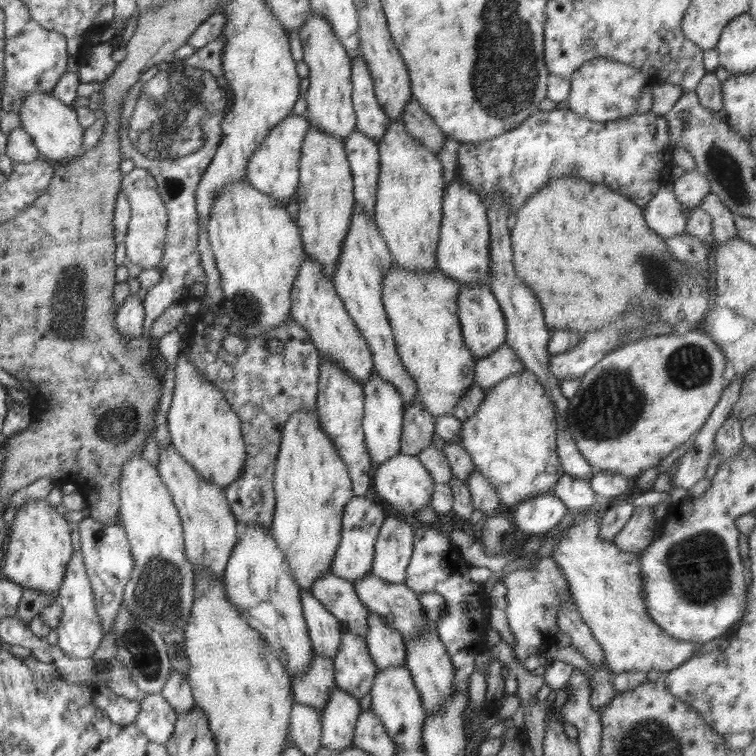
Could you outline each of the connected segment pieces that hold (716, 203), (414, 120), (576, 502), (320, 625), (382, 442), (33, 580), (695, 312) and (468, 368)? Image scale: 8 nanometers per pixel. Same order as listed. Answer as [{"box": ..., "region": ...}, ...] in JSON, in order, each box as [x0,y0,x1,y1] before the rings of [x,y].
[{"box":[699,192,736,245],"region":[[[712,192],[708,193],[702,199],[699,207],[711,216],[712,236],[718,245],[722,245],[728,239],[736,237],[735,216],[729,208],[724,206],[724,203],[718,198],[718,195]]]},{"box":[402,97,446,154],"region":[[[414,97],[410,98],[403,110],[402,120],[406,132],[437,154],[441,150],[446,136],[434,123],[434,119],[424,111]]]},{"box":[553,473,596,514],"region":[[[564,473],[553,486],[554,494],[567,506],[570,511],[582,514],[596,502],[596,493],[584,479]]]},{"box":[301,589,342,660],"region":[[[306,589],[301,590],[301,606],[313,653],[334,660],[342,637],[341,622]]]},{"box":[362,371,404,473],"region":[[[372,371],[365,384],[363,384],[365,392],[362,431],[364,431],[364,439],[367,450],[372,459],[372,473],[376,467],[390,459],[390,457],[400,453],[400,440],[403,426],[404,403],[402,403],[402,395],[400,391],[391,384],[383,380],[379,374]]]},{"box":[3,499,74,593],"region":[[[28,499],[18,506],[16,517],[12,520],[10,541],[6,546],[3,574],[6,579],[20,584],[26,589],[36,589],[42,593],[57,593],[68,561],[74,548],[71,544],[72,524],[66,521],[64,514],[48,504],[46,499]]]},{"box":[510,175,709,335],"region":[[[568,175],[554,177],[554,179],[548,180],[548,182],[544,184],[544,187],[540,188],[536,193],[532,193],[532,197],[528,197],[528,199],[524,201],[524,205],[516,211],[516,216],[513,218],[510,229],[513,248],[513,265],[514,269],[516,269],[516,274],[526,283],[528,288],[534,291],[536,298],[541,303],[546,325],[553,331],[570,330],[584,335],[588,331],[605,326],[610,322],[615,322],[615,320],[617,320],[616,316],[625,314],[634,300],[640,300],[642,304],[652,304],[654,308],[660,306],[660,310],[658,310],[659,318],[656,321],[672,325],[672,327],[676,329],[676,332],[686,332],[696,329],[698,322],[700,322],[700,318],[707,313],[709,287],[708,280],[704,280],[702,272],[700,272],[700,274],[692,274],[690,268],[688,268],[686,264],[674,260],[672,254],[670,254],[668,248],[666,248],[664,239],[658,236],[654,230],[650,230],[650,228],[646,226],[643,208],[640,208],[629,198],[612,190],[610,186],[588,182],[586,179],[580,179],[580,177],[568,177]]]},{"box":[382,265,475,415],"region":[[[390,265],[382,279],[382,303],[392,327],[396,349],[404,367],[416,382],[420,403],[434,415],[452,414],[468,387],[475,383],[474,355],[463,340],[457,316],[458,281],[440,269],[412,273]]]}]

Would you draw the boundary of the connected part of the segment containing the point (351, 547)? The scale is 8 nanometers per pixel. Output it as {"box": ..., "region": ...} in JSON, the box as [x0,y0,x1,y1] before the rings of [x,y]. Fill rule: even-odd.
{"box":[331,496,388,583],"region":[[[355,496],[348,501],[342,515],[340,543],[332,559],[331,571],[334,575],[353,583],[354,580],[359,580],[371,572],[375,542],[388,511],[384,503],[374,503],[367,497]]]}

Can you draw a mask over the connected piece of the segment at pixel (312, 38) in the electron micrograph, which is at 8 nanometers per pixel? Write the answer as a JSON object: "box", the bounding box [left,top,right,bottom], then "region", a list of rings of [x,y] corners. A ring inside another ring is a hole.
{"box":[299,10,357,142],"region":[[[310,10],[306,21],[302,23],[299,32],[300,42],[303,49],[303,61],[309,68],[308,80],[310,84],[306,94],[308,105],[305,118],[309,123],[314,123],[320,131],[330,133],[345,142],[348,135],[354,131],[357,118],[351,102],[352,96],[352,64],[342,41],[334,35],[332,25],[320,15]]]}

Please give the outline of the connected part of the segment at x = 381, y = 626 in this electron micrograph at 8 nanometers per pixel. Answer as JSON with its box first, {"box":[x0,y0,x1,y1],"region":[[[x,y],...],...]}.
{"box":[365,611,406,669],"region":[[[368,611],[368,633],[365,641],[378,669],[405,664],[406,646],[402,634],[390,627],[380,613]]]}

